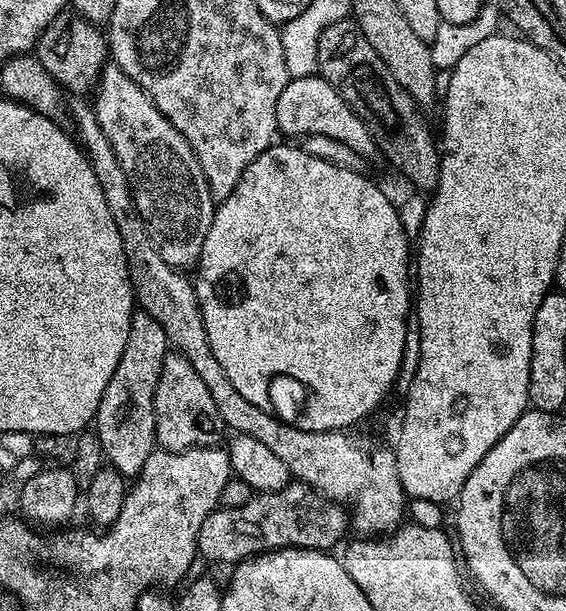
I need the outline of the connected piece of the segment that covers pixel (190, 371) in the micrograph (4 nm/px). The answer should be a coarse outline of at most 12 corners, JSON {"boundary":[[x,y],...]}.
{"boundary":[[169,351],[154,394],[156,442],[210,448],[226,432],[206,382]]}

